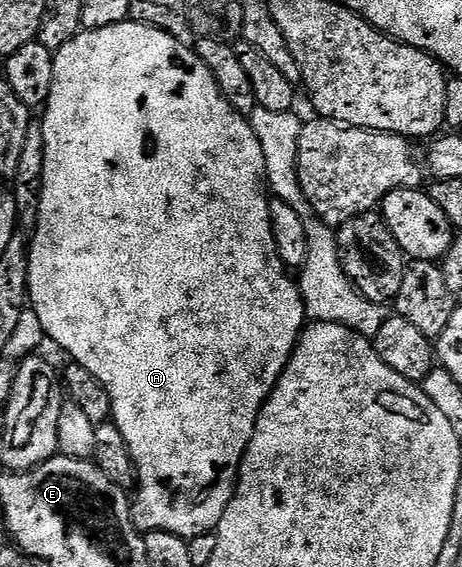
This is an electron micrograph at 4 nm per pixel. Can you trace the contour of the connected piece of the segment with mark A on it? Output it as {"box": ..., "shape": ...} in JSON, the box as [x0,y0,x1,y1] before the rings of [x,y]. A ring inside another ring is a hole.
{"box":[28,21,307,540],"shape":[[[126,21],[126,22],[124,22],[124,23],[116,23],[116,24],[115,24],[115,25],[107,25],[107,26],[106,26],[106,27],[104,27],[104,28],[103,28],[103,29],[83,29],[83,30],[81,30],[81,31],[80,31],[80,32],[79,32],[79,34],[77,34],[77,35],[76,35],[76,37],[74,37],[74,38],[73,38],[73,39],[72,39],[72,40],[71,40],[71,41],[67,41],[67,45],[63,45],[63,46],[62,46],[62,47],[61,47],[61,48],[59,48],[59,50],[58,50],[58,51],[56,51],[56,53],[55,53],[55,54],[54,54],[54,57],[53,57],[53,59],[54,59],[54,77],[53,77],[53,84],[52,84],[52,85],[51,85],[51,89],[50,89],[50,95],[49,95],[49,99],[48,99],[48,102],[47,102],[47,103],[45,103],[45,105],[44,105],[44,107],[43,107],[43,112],[45,112],[45,120],[43,120],[43,121],[41,121],[41,120],[40,120],[40,123],[39,123],[39,126],[40,126],[40,128],[41,128],[41,132],[42,132],[42,133],[43,133],[43,137],[44,137],[44,138],[45,138],[45,164],[44,164],[44,165],[43,165],[43,193],[42,193],[42,194],[41,194],[41,211],[40,211],[40,213],[39,213],[39,214],[38,214],[38,215],[37,215],[37,226],[36,226],[36,228],[35,228],[35,230],[34,230],[34,231],[33,231],[33,232],[32,232],[32,235],[33,235],[33,234],[34,234],[34,235],[33,235],[33,239],[32,239],[32,238],[31,238],[31,254],[30,254],[30,257],[29,257],[29,293],[28,293],[28,298],[29,298],[29,299],[30,299],[30,300],[31,300],[31,309],[32,309],[32,310],[33,310],[33,311],[34,311],[34,312],[35,312],[35,313],[39,313],[39,321],[40,321],[40,322],[41,322],[41,324],[42,324],[42,325],[43,325],[43,329],[44,329],[44,330],[45,330],[45,333],[46,333],[46,336],[48,336],[48,338],[49,338],[49,339],[50,339],[50,340],[52,340],[52,339],[54,339],[54,341],[55,341],[55,342],[57,342],[57,343],[58,343],[58,345],[59,345],[59,346],[61,346],[61,347],[62,347],[62,349],[63,349],[63,350],[65,350],[65,351],[66,351],[66,353],[67,353],[67,354],[69,354],[69,355],[70,355],[70,356],[69,356],[69,357],[68,357],[68,358],[69,358],[69,359],[70,359],[70,360],[72,360],[72,362],[75,362],[75,363],[78,363],[78,364],[79,364],[79,365],[83,365],[83,369],[88,369],[88,370],[89,370],[89,371],[90,371],[90,372],[91,372],[91,374],[93,374],[93,375],[94,375],[94,376],[95,376],[95,377],[96,377],[96,378],[97,378],[97,380],[99,380],[99,382],[100,382],[100,383],[101,383],[101,384],[102,384],[102,385],[103,385],[103,389],[107,389],[107,397],[108,397],[108,398],[109,398],[109,400],[110,400],[110,401],[111,401],[111,405],[112,405],[112,406],[113,406],[113,413],[112,413],[112,416],[111,416],[111,419],[112,419],[112,422],[114,422],[114,423],[116,423],[116,424],[117,424],[117,428],[118,428],[118,429],[119,429],[119,433],[123,433],[123,437],[124,437],[124,438],[125,438],[125,440],[126,440],[126,441],[127,441],[127,445],[128,445],[128,446],[129,446],[129,448],[130,448],[130,449],[131,449],[131,457],[132,457],[132,458],[133,458],[133,466],[134,466],[134,467],[136,467],[136,469],[137,469],[137,483],[138,483],[138,484],[139,484],[139,486],[138,486],[138,487],[137,487],[137,488],[136,488],[136,491],[137,491],[137,490],[138,490],[138,491],[137,491],[137,499],[136,499],[136,495],[135,495],[135,498],[134,498],[134,499],[133,499],[133,500],[132,500],[132,504],[133,504],[133,522],[134,522],[134,523],[136,523],[136,524],[137,524],[137,526],[138,526],[138,528],[140,528],[140,530],[141,530],[141,531],[142,531],[142,532],[145,532],[145,533],[148,533],[148,532],[151,532],[151,531],[166,531],[166,532],[167,532],[167,533],[175,533],[175,534],[176,534],[176,535],[181,535],[181,536],[182,536],[182,537],[183,537],[183,538],[184,538],[184,539],[188,539],[188,540],[191,540],[191,539],[194,539],[194,537],[196,537],[196,536],[197,536],[197,535],[208,535],[208,534],[210,534],[210,532],[212,532],[212,531],[213,531],[213,530],[214,530],[214,528],[216,528],[216,525],[217,525],[217,523],[218,523],[218,521],[219,521],[219,520],[220,520],[220,519],[221,519],[221,518],[222,518],[222,517],[223,517],[223,513],[224,513],[224,512],[225,512],[225,510],[226,510],[226,509],[228,509],[228,508],[229,508],[229,502],[231,502],[231,500],[232,500],[232,499],[233,499],[233,491],[234,491],[234,490],[235,490],[235,489],[236,489],[236,488],[237,488],[237,474],[238,474],[238,473],[239,473],[239,472],[241,472],[241,462],[242,462],[242,461],[243,461],[243,457],[244,457],[244,456],[245,456],[245,451],[246,451],[246,450],[247,450],[247,449],[248,449],[248,448],[249,448],[249,442],[250,442],[250,441],[251,441],[251,437],[252,437],[252,436],[253,436],[253,434],[254,434],[254,433],[255,433],[255,425],[256,425],[256,424],[257,424],[257,418],[258,418],[258,417],[259,417],[259,413],[260,413],[260,412],[261,412],[261,406],[263,406],[263,404],[264,404],[264,403],[265,403],[265,402],[267,402],[267,401],[268,401],[268,400],[269,400],[269,395],[270,395],[270,394],[271,394],[271,393],[272,393],[272,392],[273,392],[273,390],[274,390],[274,389],[275,389],[275,385],[276,385],[276,384],[277,384],[277,382],[278,382],[278,381],[279,381],[279,377],[280,377],[280,376],[281,376],[281,374],[283,374],[283,373],[284,373],[284,372],[285,372],[285,367],[286,367],[286,366],[287,366],[287,364],[289,364],[289,359],[290,359],[290,358],[291,358],[291,356],[293,356],[293,351],[294,351],[294,350],[295,350],[295,348],[297,348],[297,341],[298,341],[298,339],[300,339],[300,338],[301,338],[301,332],[302,332],[302,331],[304,331],[304,330],[305,330],[305,328],[306,328],[306,326],[307,326],[307,316],[306,316],[306,314],[305,314],[305,306],[304,306],[304,305],[303,305],[303,301],[302,301],[302,300],[301,300],[301,288],[300,288],[300,286],[298,286],[298,284],[297,284],[297,283],[296,283],[296,282],[294,282],[294,280],[293,280],[293,283],[292,283],[292,281],[291,281],[291,280],[289,280],[289,279],[288,279],[288,277],[287,277],[287,276],[285,276],[285,274],[287,274],[287,268],[286,268],[286,266],[285,266],[285,263],[284,263],[284,261],[283,261],[283,260],[282,260],[282,259],[281,259],[281,258],[280,258],[280,257],[279,257],[279,253],[278,253],[278,252],[277,252],[277,250],[276,250],[276,249],[275,249],[275,237],[274,237],[274,236],[273,236],[273,234],[272,234],[272,233],[271,233],[271,217],[270,217],[270,216],[269,216],[269,199],[268,199],[268,198],[267,198],[267,184],[266,184],[266,182],[265,182],[265,162],[264,162],[264,161],[263,161],[263,149],[259,149],[259,137],[255,137],[255,133],[254,133],[254,132],[253,132],[253,126],[252,126],[252,125],[250,125],[250,124],[249,124],[249,120],[248,120],[248,118],[246,118],[246,116],[244,116],[244,115],[241,115],[241,114],[240,114],[240,113],[238,113],[238,111],[237,111],[237,110],[236,110],[236,109],[235,109],[235,108],[233,108],[233,107],[232,107],[232,106],[231,106],[231,104],[229,104],[229,102],[228,102],[228,101],[227,101],[227,97],[223,97],[223,93],[222,93],[222,92],[221,92],[221,90],[220,90],[220,89],[219,89],[219,85],[218,85],[218,84],[217,84],[217,82],[216,82],[216,81],[215,81],[215,77],[214,77],[214,76],[213,76],[213,74],[212,74],[212,73],[211,73],[211,69],[207,69],[207,65],[203,65],[203,61],[202,61],[202,60],[201,60],[201,59],[200,59],[200,57],[198,57],[198,56],[197,56],[197,53],[196,53],[196,50],[194,50],[194,48],[193,48],[193,47],[192,47],[192,46],[190,46],[190,44],[189,44],[189,47],[188,47],[188,45],[187,45],[187,44],[185,44],[185,43],[181,43],[181,42],[185,42],[185,41],[182,41],[182,40],[181,40],[181,39],[180,39],[180,38],[178,38],[178,36],[176,36],[176,35],[172,35],[172,34],[171,34],[171,33],[167,33],[167,32],[166,32],[166,31],[160,31],[160,29],[159,29],[159,28],[157,28],[157,27],[150,27],[150,26],[149,26],[149,24],[148,24],[148,23],[138,23],[138,22],[136,22],[136,21]]]}

